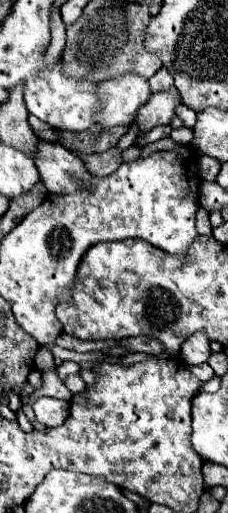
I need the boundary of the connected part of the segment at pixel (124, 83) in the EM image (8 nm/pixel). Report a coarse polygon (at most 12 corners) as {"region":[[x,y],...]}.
{"region":[[137,73],[101,81],[97,93],[107,129],[131,125],[151,97],[149,79]]}

